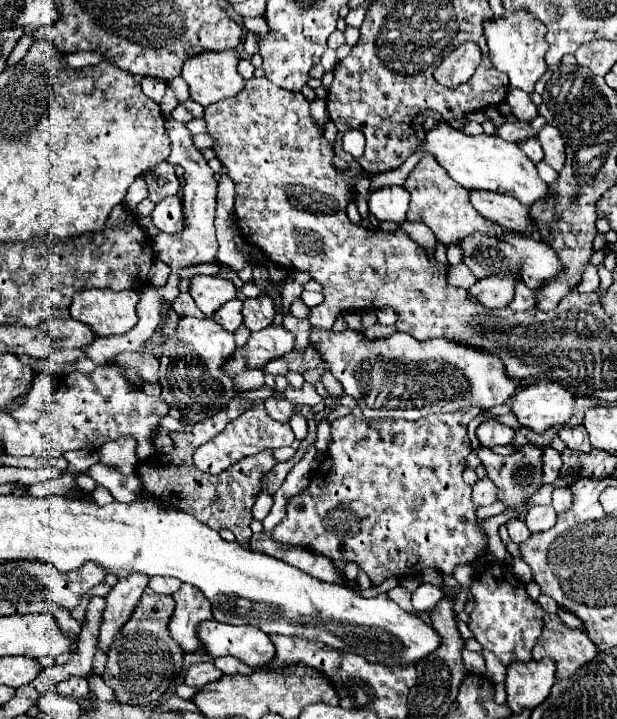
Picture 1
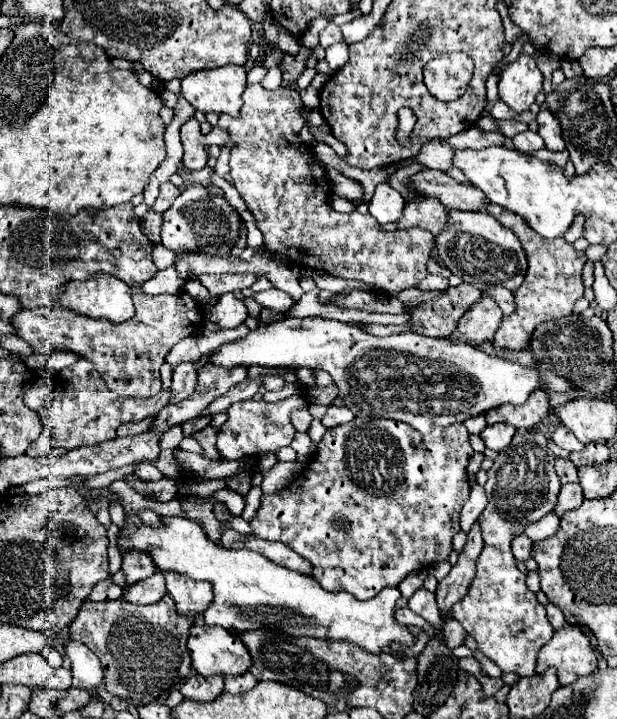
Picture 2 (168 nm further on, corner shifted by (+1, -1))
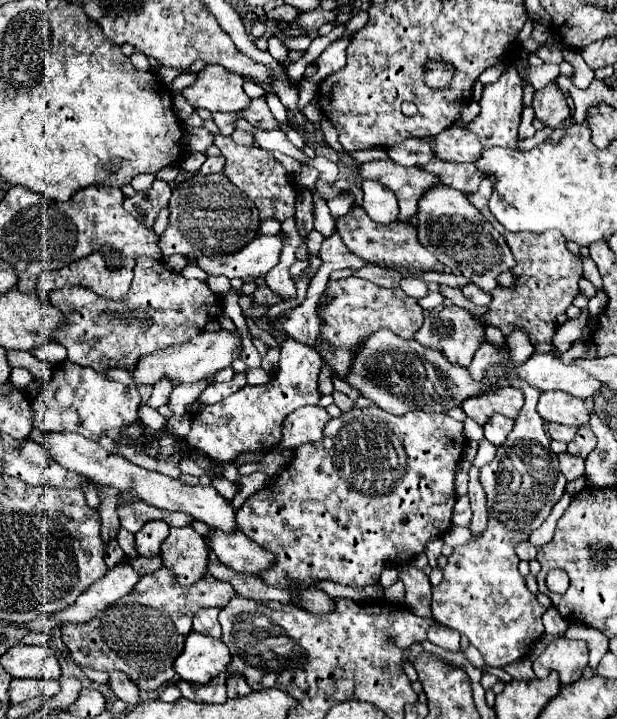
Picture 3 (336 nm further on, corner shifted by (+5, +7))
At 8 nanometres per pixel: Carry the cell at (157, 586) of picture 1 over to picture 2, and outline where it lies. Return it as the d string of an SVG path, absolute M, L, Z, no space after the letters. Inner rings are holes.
M156 572L148 580L138 580L136 584L128 584L120 600L132 602L132 604L152 604L152 602L158 602L164 596L164 592L166 592L164 576Z

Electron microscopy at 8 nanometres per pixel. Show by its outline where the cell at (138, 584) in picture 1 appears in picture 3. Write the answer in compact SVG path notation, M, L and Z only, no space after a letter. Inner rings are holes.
M160 520L148 522L134 536L136 536L136 552L138 552L138 556L152 558L152 556L156 556L160 552L160 544L168 536L168 524L160 522Z

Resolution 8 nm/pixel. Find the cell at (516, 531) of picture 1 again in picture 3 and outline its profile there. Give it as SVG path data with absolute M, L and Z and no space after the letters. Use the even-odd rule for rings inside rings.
M524 540L524 542L516 544L516 554L518 554L518 558L520 558L520 560L530 562L530 560L534 560L534 558L536 558L536 548L534 548L528 540Z

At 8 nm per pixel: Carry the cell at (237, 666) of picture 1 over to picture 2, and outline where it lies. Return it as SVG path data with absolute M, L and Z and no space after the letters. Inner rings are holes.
M246 672L244 676L226 676L226 692L230 694L244 694L256 686L256 678Z

